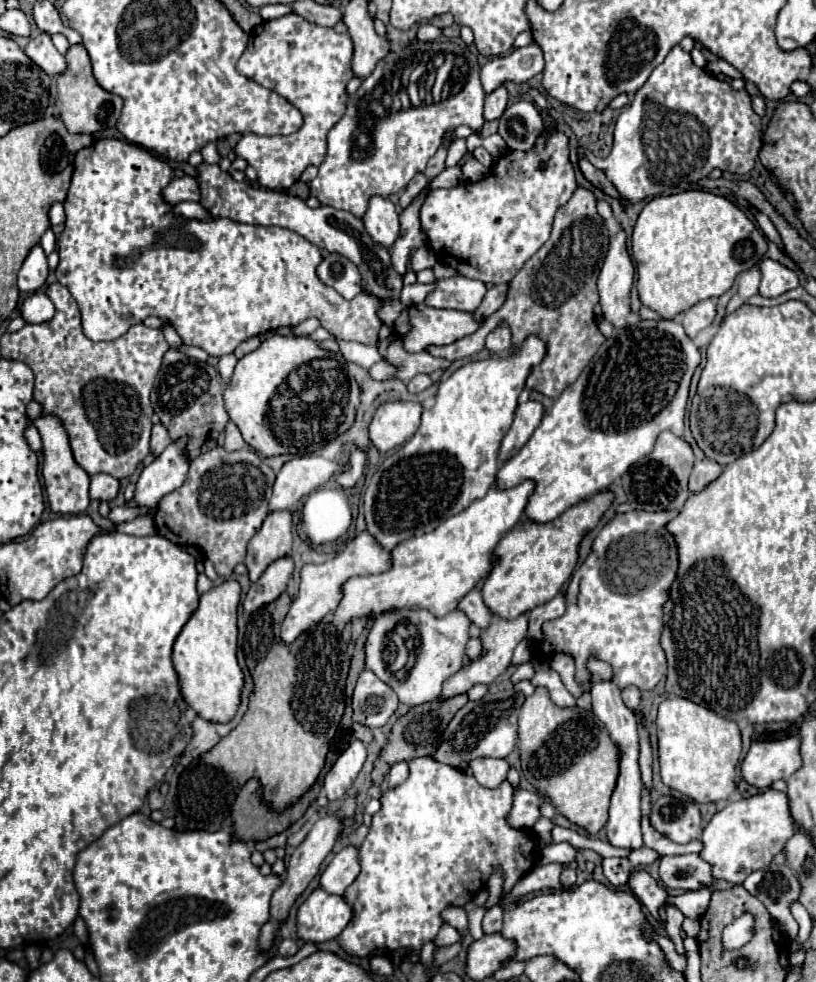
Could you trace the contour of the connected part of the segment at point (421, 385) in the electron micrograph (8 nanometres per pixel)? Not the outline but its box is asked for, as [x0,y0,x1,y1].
[408,373,432,393]

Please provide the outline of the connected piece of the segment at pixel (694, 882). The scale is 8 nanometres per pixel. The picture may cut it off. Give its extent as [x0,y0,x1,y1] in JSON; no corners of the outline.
[660,855,712,891]

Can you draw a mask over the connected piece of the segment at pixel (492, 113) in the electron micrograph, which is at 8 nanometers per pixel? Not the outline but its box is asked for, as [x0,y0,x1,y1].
[484,87,508,121]

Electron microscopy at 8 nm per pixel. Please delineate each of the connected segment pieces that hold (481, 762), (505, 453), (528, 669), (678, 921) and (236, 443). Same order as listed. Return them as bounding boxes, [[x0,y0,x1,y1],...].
[[470,759,510,789],[500,401,544,461],[511,662,535,685],[666,907,684,955],[222,423,246,451]]

